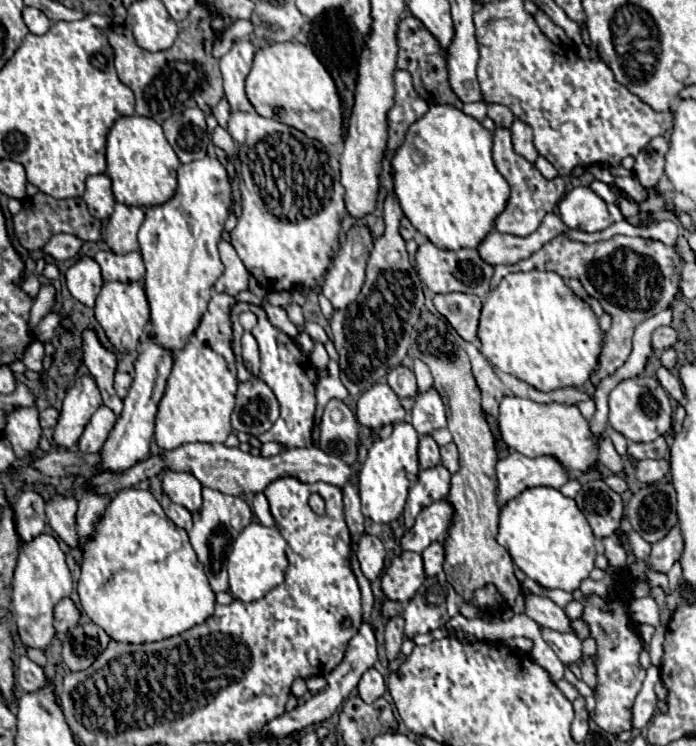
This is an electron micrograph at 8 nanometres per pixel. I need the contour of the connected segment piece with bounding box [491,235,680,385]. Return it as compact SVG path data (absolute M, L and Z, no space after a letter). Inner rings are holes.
M560 235L548 241L548 245L544 245L526 261L494 267L491 288L496 287L508 273L528 272L532 269L552 269L562 279L578 279L588 291L588 295L592 295L602 305L604 313L612 317L612 329L606 335L606 345L600 357L600 371L592 373L590 377L594 385L598 385L600 379L610 375L628 359L636 325L652 317L654 313L668 309L678 293L680 283L680 255L676 253L676 247L664 245L654 239L626 235L614 235L612 239L598 243L570 241Z

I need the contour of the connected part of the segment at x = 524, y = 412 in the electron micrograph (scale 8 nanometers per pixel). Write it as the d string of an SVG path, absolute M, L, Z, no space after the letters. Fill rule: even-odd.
M514 395L504 397L504 401L500 403L498 425L504 443L526 457L550 455L556 457L560 465L564 465L564 469L582 473L586 473L590 467L598 463L598 437L590 431L590 423L582 417L576 405L544 405Z

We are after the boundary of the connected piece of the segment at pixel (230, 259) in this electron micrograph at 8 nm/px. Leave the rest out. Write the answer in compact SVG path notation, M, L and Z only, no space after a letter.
M220 241L218 249L220 249L220 259L224 263L224 273L216 281L216 291L236 297L240 291L248 289L250 273L244 267L244 263L240 261L236 249L228 241Z

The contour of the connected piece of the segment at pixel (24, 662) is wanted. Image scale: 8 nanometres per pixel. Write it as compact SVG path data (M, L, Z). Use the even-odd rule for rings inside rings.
M20 657L18 663L18 683L24 691L34 693L36 689L42 689L46 685L46 675L40 665L30 661L28 657Z

